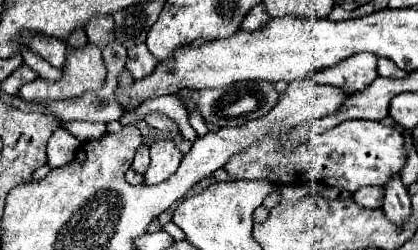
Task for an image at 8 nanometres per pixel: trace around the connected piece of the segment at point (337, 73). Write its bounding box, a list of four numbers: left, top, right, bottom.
[312,53,378,93]

